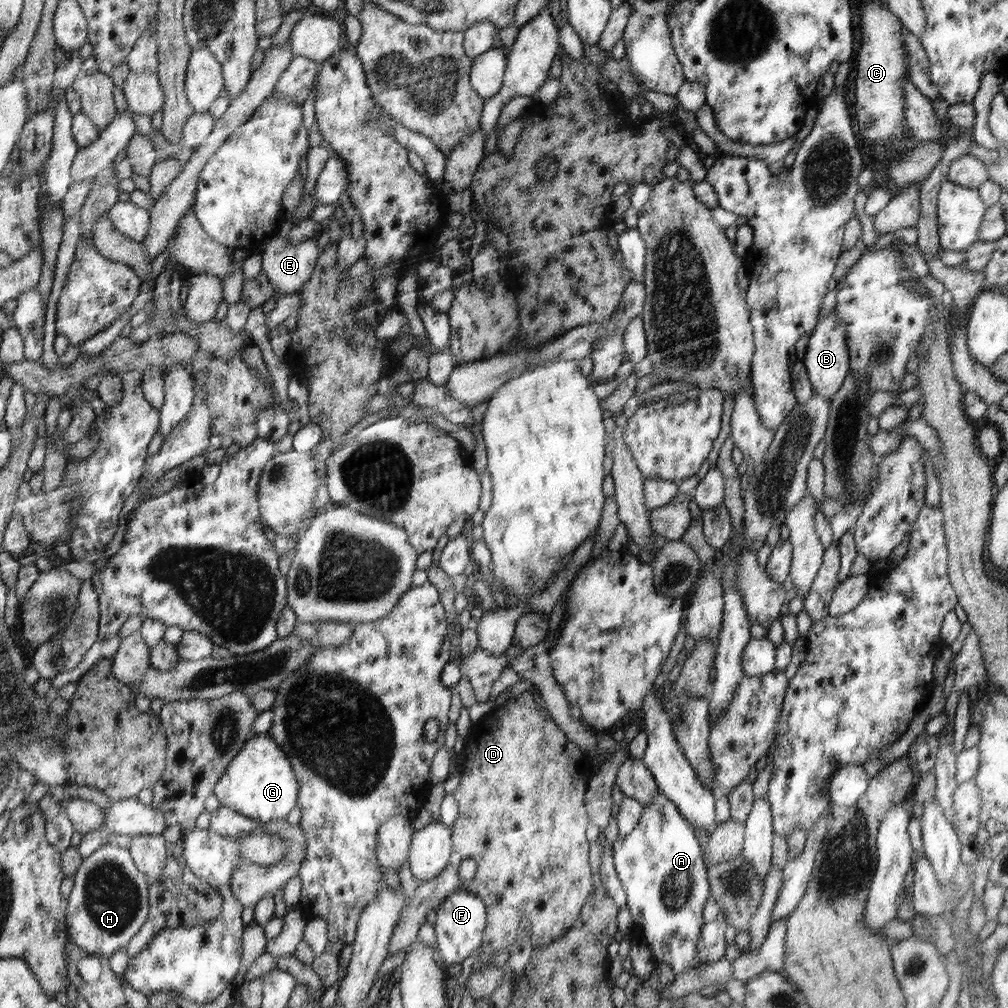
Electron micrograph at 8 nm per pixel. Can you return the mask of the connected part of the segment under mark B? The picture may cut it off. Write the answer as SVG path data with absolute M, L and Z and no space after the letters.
M836 309L820 319L820 324L816 325L816 329L809 335L802 361L812 383L814 394L820 394L823 398L831 399L839 393L840 388L843 388L844 381L847 380L848 370L851 370L851 353L848 350L844 323L836 315Z

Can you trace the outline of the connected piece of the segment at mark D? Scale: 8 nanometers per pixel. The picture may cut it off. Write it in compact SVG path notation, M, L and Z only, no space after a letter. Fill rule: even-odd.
M524 691L518 696L512 698L516 706L510 706L507 702L500 707L496 708L496 718L490 719L486 716L482 719L482 722L472 724L469 734L465 739L465 745L462 752L458 755L457 764L460 764L458 773L462 776L460 779L460 785L454 789L453 796L456 798L459 804L458 818L456 822L451 826L452 831L452 854L451 859L446 869L438 874L437 878L427 880L427 882L419 882L416 886L416 892L414 892L413 900L408 902L408 906L404 908L402 921L395 927L393 939L391 942L391 954L395 955L400 951L406 951L410 946L414 945L417 941L418 930L422 923L425 922L426 914L429 910L436 910L446 898L452 893L457 892L459 889L470 891L472 894L478 895L487 906L487 929L483 939L483 950L481 955L492 956L497 954L499 956L504 955L508 948L512 947L512 944L519 936L519 929L521 926L528 926L530 930L530 939L533 948L539 948L542 946L552 945L556 939L564 937L567 931L579 921L581 917L584 904L588 901L588 896L592 892L593 885L593 870L591 869L590 862L588 862L588 854L590 854L590 846L588 846L588 840L586 840L586 826L588 826L588 813L586 813L586 806L584 806L584 794L586 794L586 788L588 786L588 778L590 773L593 773L593 767L591 766L590 755L584 756L584 750L580 749L575 742L564 734L563 729L560 726L556 726L552 720L544 718L542 712L536 710L534 702L532 702L532 692ZM462 860L474 860L476 862L476 874L470 882L462 882L459 876L458 868L460 868L460 862Z

